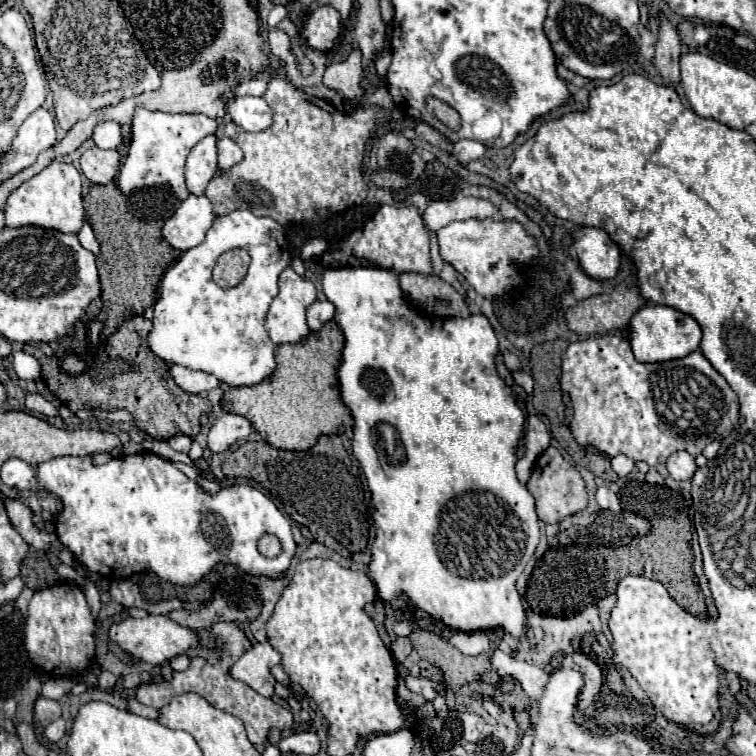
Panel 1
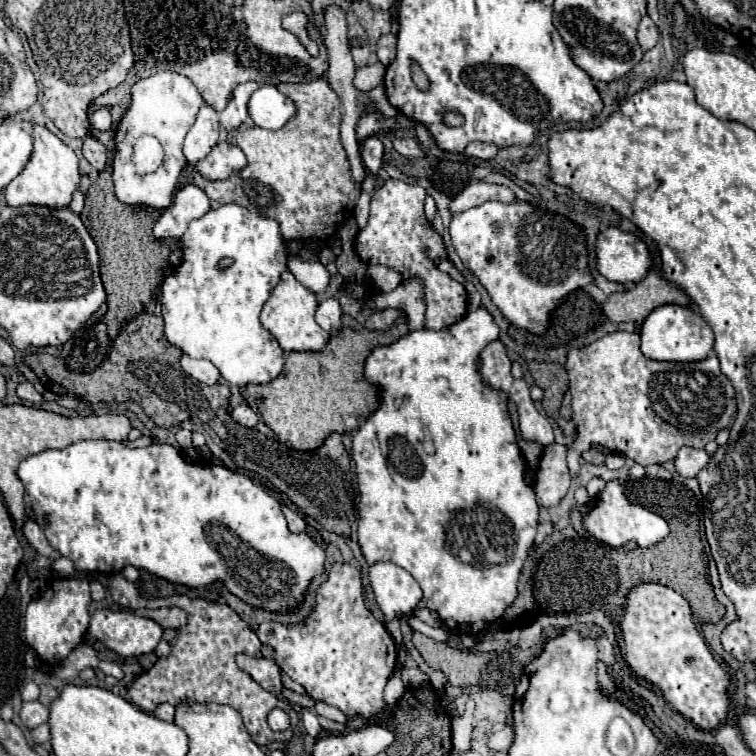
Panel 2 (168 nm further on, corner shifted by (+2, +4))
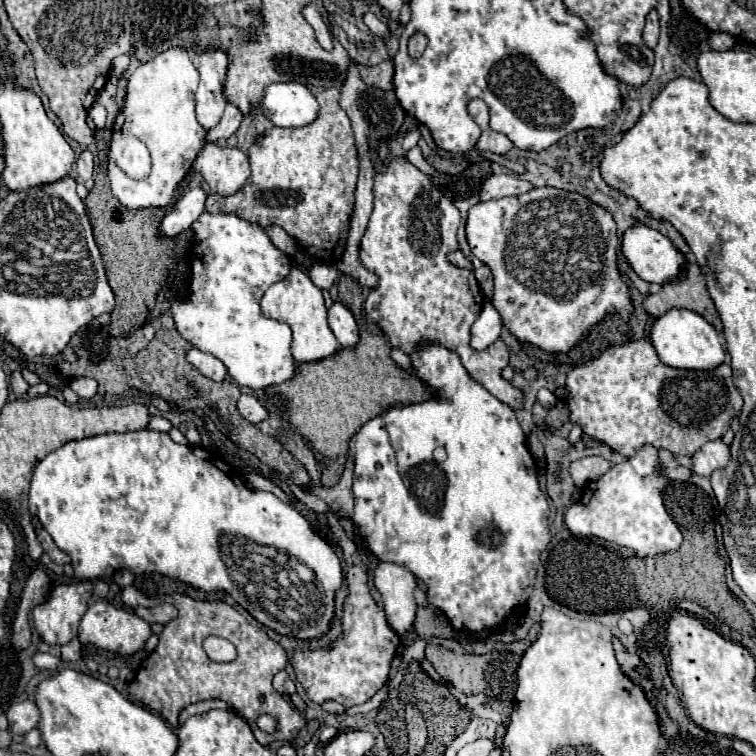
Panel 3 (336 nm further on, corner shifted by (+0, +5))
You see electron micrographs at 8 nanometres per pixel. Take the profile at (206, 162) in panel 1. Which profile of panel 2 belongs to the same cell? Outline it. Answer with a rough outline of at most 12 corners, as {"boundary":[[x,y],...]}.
{"boundary":[[204,103],[184,141],[196,165],[218,143],[218,113]]}

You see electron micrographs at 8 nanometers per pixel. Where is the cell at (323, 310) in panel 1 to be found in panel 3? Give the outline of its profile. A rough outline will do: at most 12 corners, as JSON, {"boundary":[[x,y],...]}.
{"boundary":[[342,302],[328,308],[328,326],[342,348],[358,342],[356,320]]}

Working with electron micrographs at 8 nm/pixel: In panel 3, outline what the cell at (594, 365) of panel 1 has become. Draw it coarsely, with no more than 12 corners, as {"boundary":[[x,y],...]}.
{"boundary":[[650,338],[566,378],[570,420],[630,458],[692,456],[742,410],[728,364],[678,370]]}

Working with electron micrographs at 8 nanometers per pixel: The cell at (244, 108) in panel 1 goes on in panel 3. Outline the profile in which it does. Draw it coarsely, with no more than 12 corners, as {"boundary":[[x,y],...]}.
{"boundary":[[270,84],[260,110],[274,126],[316,118],[304,84]]}

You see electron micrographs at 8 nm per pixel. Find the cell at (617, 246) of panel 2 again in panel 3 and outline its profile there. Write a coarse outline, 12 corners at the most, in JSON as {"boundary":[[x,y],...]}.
{"boundary":[[644,224],[624,232],[622,256],[642,280],[680,278],[684,256]]}

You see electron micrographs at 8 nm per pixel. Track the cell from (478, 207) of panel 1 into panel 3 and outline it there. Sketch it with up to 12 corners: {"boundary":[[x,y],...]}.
{"boundary":[[508,174],[490,176],[480,200],[520,196],[532,188]]}

